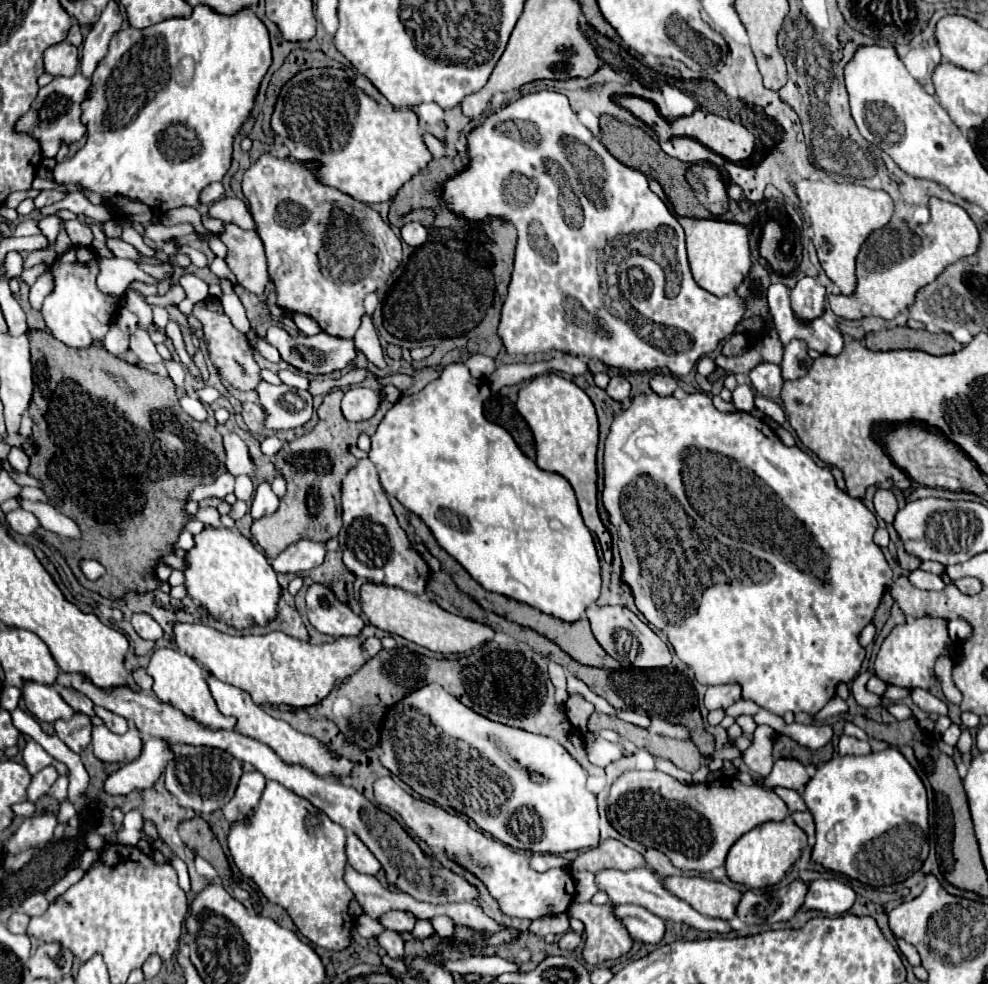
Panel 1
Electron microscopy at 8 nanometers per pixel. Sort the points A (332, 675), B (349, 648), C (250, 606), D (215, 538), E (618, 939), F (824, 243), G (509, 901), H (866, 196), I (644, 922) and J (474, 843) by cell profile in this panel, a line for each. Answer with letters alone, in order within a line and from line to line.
A B
C D
E
F H
G J
I

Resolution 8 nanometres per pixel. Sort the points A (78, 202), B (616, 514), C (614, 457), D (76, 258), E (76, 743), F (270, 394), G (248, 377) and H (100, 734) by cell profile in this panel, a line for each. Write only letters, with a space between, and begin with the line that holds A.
A
B C
D
E
F
G
H

